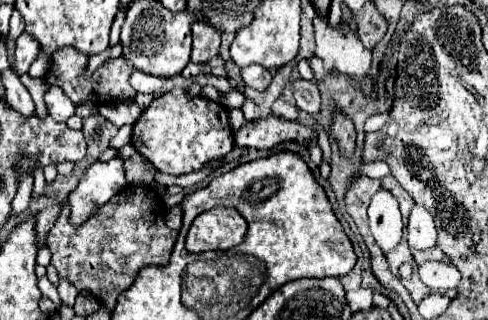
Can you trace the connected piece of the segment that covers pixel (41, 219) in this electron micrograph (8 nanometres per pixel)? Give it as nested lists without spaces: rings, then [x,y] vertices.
[[[56,205],[52,209],[44,209],[44,211],[40,211],[36,215],[36,227],[34,227],[34,231],[36,231],[36,247],[38,249],[46,245],[46,237],[50,233],[50,229],[52,229],[58,213],[60,213],[60,205]]]

